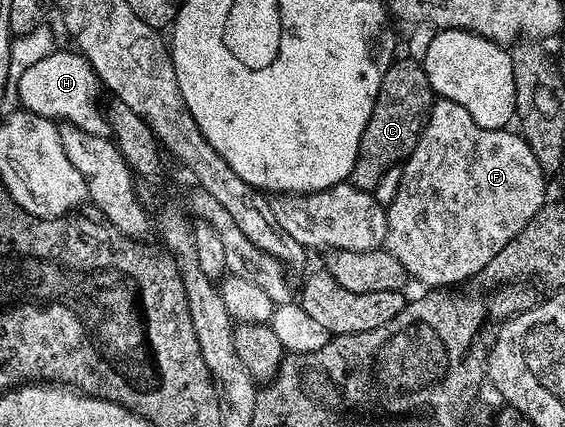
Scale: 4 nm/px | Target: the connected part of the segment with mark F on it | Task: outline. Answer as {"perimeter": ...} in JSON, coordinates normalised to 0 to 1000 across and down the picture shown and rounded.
{"perimeter":[[[772,230],[763,244],[763,269],[756,279],[756,290],[749,295],[749,309],[731,358],[712,384],[712,400],[713,412],[706,419],[706,440],[701,443],[692,478],[687,473],[681,485],[685,496],[681,581],[696,602],[703,602],[704,611],[710,611],[710,621],[715,623],[729,656],[743,653],[756,677],[798,677],[807,670],[804,663],[819,663],[825,653],[839,656],[848,635],[858,630],[858,621],[865,621],[865,611],[873,611],[873,602],[880,602],[880,593],[887,593],[887,583],[894,583],[894,574],[901,574],[901,564],[908,564],[908,555],[915,555],[915,546],[922,546],[922,536],[929,536],[929,527],[936,527],[936,518],[972,466],[972,457],[968,457],[970,412],[958,396],[950,368],[943,368],[943,358],[926,328],[924,316],[904,302],[851,300],[842,283],[837,283],[837,274],[825,262],[823,253],[798,234],[782,230]]]}

